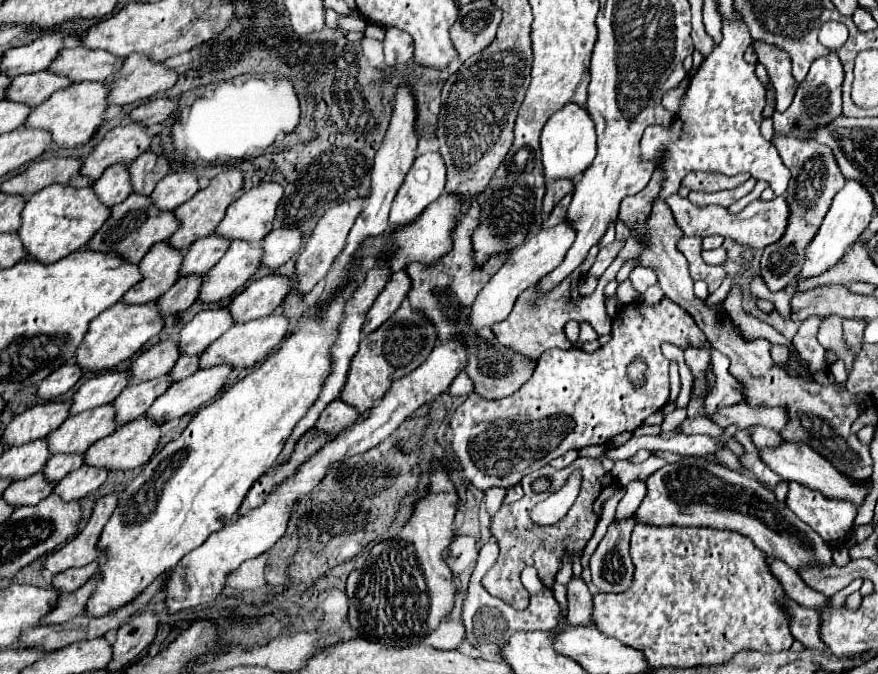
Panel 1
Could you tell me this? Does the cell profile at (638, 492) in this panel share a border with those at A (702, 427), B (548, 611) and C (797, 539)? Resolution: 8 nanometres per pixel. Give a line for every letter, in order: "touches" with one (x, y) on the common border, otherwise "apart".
A: apart
B: apart
C: touches (644, 496)

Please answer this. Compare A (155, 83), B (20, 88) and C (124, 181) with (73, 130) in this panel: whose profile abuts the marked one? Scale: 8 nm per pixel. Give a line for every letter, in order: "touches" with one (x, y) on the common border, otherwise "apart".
A: touches (109, 92)
B: touches (51, 95)
C: apart

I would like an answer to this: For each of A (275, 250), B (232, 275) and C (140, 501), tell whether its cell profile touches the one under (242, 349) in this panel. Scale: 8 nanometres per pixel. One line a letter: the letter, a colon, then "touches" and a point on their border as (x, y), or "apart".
A: apart
B: apart
C: touches (271, 352)

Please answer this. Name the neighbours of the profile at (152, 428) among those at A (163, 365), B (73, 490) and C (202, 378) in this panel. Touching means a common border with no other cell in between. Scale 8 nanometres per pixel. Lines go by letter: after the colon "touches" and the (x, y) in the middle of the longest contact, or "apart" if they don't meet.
A: apart
B: touches (98, 466)
C: touches (153, 419)

